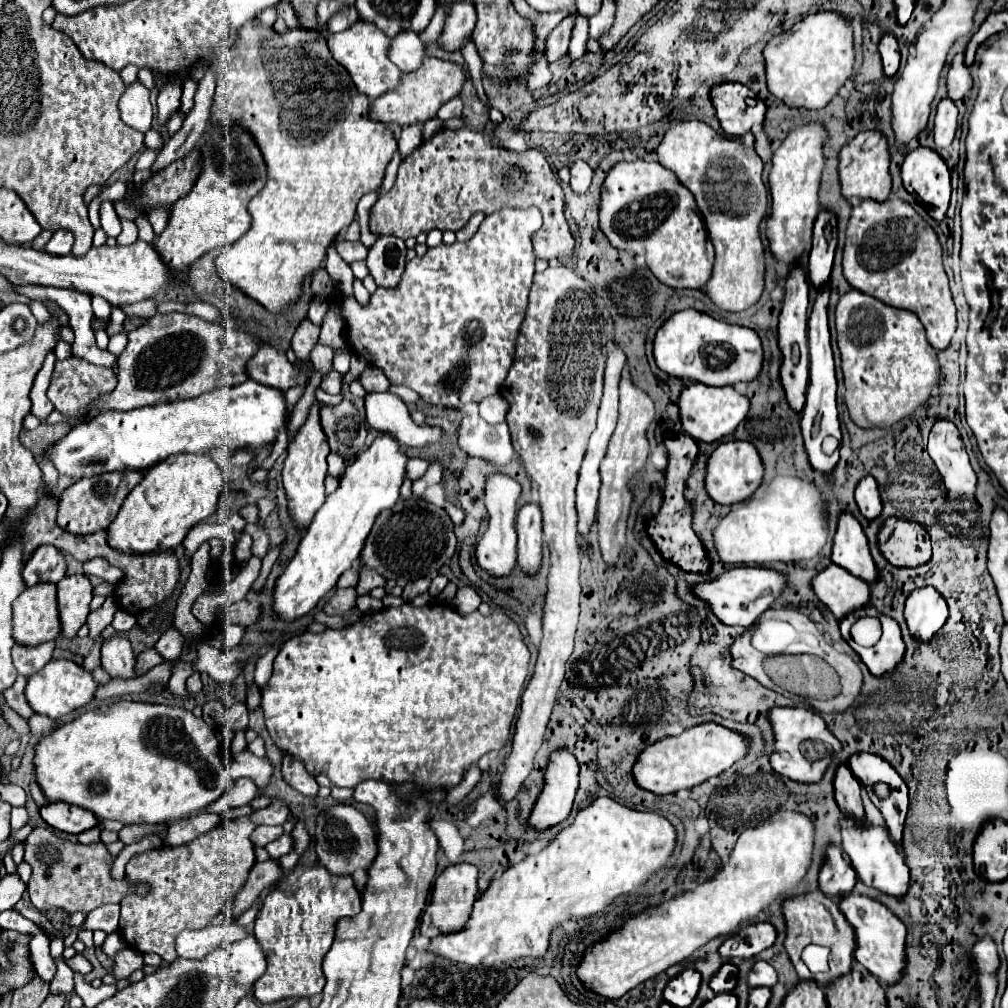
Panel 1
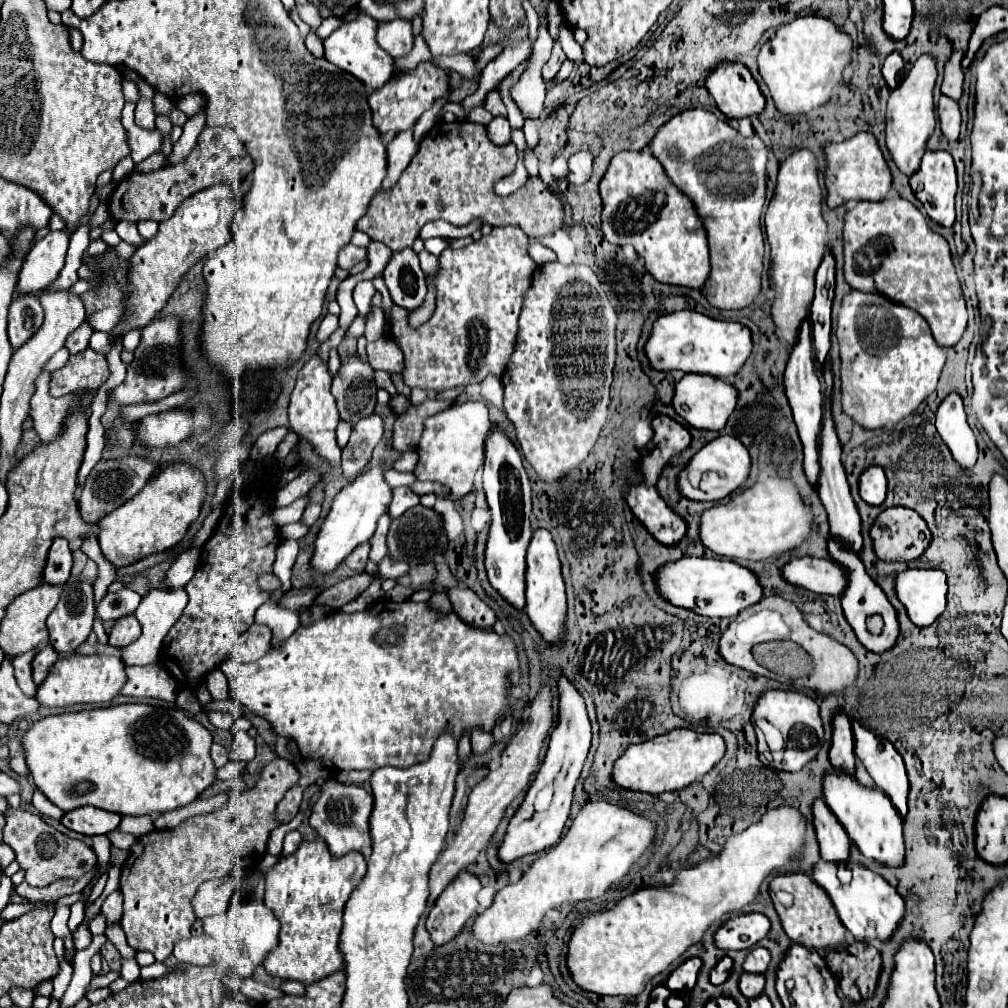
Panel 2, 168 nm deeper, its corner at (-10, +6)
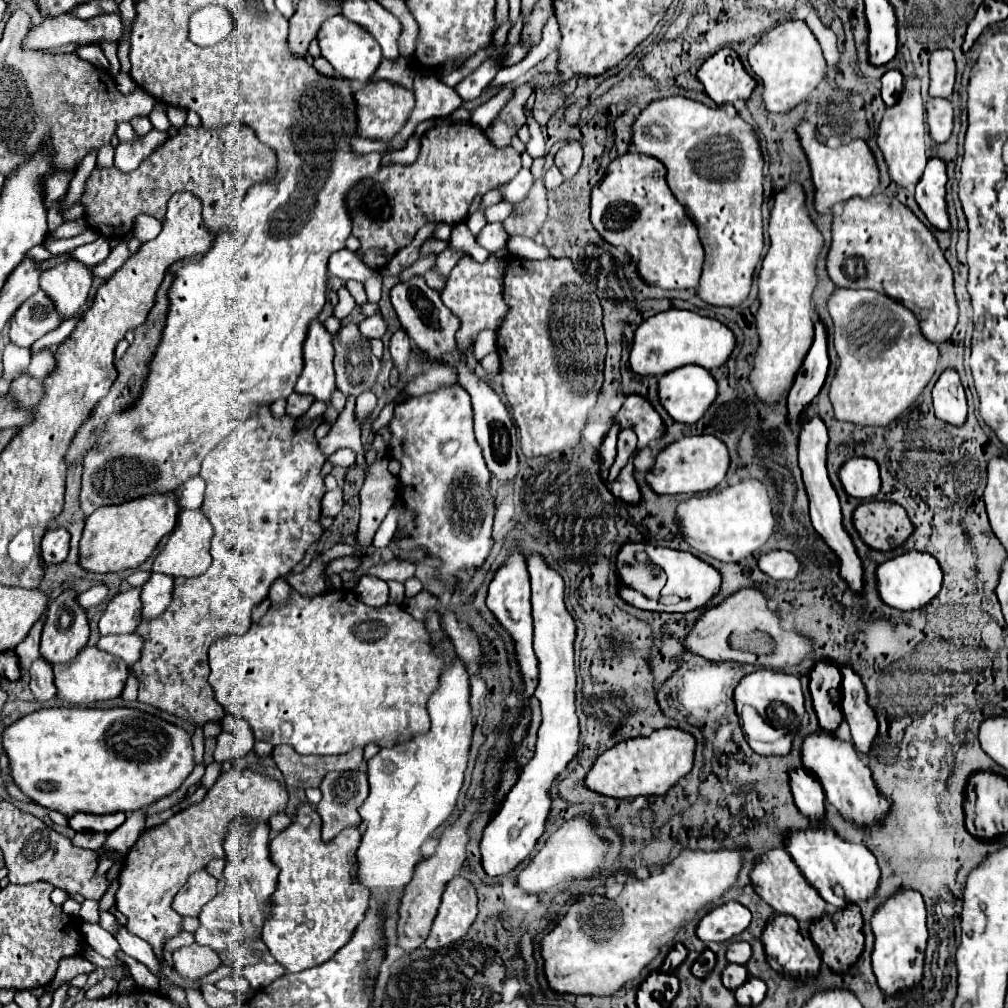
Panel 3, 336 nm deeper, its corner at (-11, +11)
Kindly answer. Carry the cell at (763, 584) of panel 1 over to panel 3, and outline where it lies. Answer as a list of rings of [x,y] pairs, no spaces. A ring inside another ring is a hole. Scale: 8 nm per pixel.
[[[628,543],[622,547],[622,551],[618,553],[618,563],[624,565],[624,563],[630,563],[636,555],[636,551],[644,551],[648,555],[650,561],[658,563],[668,581],[660,593],[660,599],[654,601],[654,599],[648,599],[646,595],[642,593],[636,593],[632,589],[626,589],[626,591],[620,591],[622,599],[626,599],[630,605],[634,607],[640,607],[640,609],[650,609],[650,611],[666,611],[666,613],[688,613],[688,611],[696,611],[696,609],[704,609],[712,597],[716,597],[720,593],[720,587],[722,587],[722,575],[712,567],[708,565],[706,561],[702,561],[700,557],[692,555],[692,553],[686,553],[686,551],[674,551],[674,549],[666,549],[666,547],[654,547],[654,545],[644,545],[644,543]]]

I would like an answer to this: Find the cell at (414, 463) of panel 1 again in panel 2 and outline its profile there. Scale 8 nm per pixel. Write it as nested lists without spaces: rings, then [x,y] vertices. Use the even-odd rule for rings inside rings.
[[[403,452],[401,458],[393,462],[393,468],[399,472],[413,472],[413,466],[417,464],[417,454],[415,452]]]

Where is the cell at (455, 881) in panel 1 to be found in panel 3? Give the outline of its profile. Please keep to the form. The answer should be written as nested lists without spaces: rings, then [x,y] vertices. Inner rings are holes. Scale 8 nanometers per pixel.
[[[454,877],[442,895],[438,915],[432,923],[430,937],[426,939],[428,949],[444,947],[466,935],[472,921],[476,919],[476,889],[464,877]]]

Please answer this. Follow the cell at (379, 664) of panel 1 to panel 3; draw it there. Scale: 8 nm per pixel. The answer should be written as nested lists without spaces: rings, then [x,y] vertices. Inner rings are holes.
[[[340,589],[340,591],[330,591],[326,595],[312,597],[312,599],[306,599],[300,593],[292,591],[292,599],[286,607],[270,607],[268,615],[260,623],[252,623],[248,633],[234,635],[234,637],[228,637],[228,639],[218,639],[210,647],[208,661],[210,661],[210,685],[214,689],[216,701],[226,711],[230,711],[234,717],[248,721],[256,739],[264,739],[270,745],[288,743],[302,755],[310,755],[310,753],[316,753],[316,755],[342,755],[342,753],[350,753],[350,749],[364,749],[370,743],[378,745],[380,749],[382,747],[394,747],[398,743],[406,743],[414,735],[428,733],[430,731],[430,715],[428,715],[428,709],[426,709],[426,701],[428,701],[430,693],[434,693],[434,687],[438,687],[442,669],[446,669],[450,665],[452,653],[454,653],[454,643],[452,643],[450,637],[444,635],[438,641],[438,645],[432,645],[432,637],[430,637],[424,621],[416,621],[400,605],[388,603],[388,605],[382,605],[382,607],[368,607],[360,599],[354,597],[354,591]]]

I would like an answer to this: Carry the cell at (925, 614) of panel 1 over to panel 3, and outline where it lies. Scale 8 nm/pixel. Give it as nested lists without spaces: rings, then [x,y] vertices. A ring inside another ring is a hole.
[[[906,551],[878,567],[878,591],[886,605],[900,609],[900,611],[918,611],[932,603],[932,599],[942,589],[944,573],[938,565],[938,561],[930,553],[920,551]]]

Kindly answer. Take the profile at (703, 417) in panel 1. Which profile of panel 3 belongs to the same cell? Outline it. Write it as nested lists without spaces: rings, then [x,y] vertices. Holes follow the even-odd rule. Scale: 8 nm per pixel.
[[[686,365],[686,367],[680,367],[680,369],[674,369],[674,371],[666,373],[658,381],[658,393],[660,393],[660,401],[662,401],[664,409],[670,413],[670,417],[674,421],[692,425],[692,423],[698,423],[708,413],[710,405],[716,401],[718,383],[710,375],[710,371],[706,371],[698,365]]]

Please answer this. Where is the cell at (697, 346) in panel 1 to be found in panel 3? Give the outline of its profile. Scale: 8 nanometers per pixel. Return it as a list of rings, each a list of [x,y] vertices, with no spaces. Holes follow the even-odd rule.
[[[668,309],[646,319],[634,333],[634,345],[630,351],[630,367],[640,375],[662,377],[678,367],[696,363],[704,369],[722,367],[736,347],[736,335],[730,327],[718,319],[700,317],[692,311]]]

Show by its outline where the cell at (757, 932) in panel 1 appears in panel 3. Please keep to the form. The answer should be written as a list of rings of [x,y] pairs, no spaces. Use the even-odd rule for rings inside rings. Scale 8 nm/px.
[[[726,903],[712,909],[698,925],[698,937],[704,943],[728,941],[734,935],[744,933],[750,927],[752,913],[740,903]]]

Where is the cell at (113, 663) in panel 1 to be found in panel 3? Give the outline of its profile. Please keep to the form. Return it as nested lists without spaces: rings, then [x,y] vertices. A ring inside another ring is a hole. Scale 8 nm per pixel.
[[[128,589],[118,593],[108,601],[108,607],[98,623],[102,635],[118,635],[118,633],[132,633],[140,625],[140,589]]]

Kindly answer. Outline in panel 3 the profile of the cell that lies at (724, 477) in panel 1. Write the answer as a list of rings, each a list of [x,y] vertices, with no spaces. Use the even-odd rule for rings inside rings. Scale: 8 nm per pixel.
[[[696,435],[696,437],[684,437],[672,445],[668,445],[658,457],[656,465],[652,467],[646,481],[656,493],[708,493],[714,487],[718,487],[720,481],[724,481],[726,473],[730,469],[730,453],[724,441],[720,441],[714,435]]]

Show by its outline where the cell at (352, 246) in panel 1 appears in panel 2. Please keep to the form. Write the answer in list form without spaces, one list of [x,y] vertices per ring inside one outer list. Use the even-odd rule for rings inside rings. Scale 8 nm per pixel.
[[[349,244],[349,246],[345,246],[345,248],[339,252],[339,256],[337,256],[337,266],[343,268],[343,270],[351,270],[351,268],[353,268],[357,262],[361,262],[365,256],[367,256],[367,250],[365,250],[365,248],[357,248],[357,246]]]

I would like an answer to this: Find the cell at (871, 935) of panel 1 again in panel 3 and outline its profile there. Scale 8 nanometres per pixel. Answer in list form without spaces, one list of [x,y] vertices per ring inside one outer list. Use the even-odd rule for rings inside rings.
[[[808,827],[804,831],[790,831],[786,835],[786,851],[800,867],[808,883],[820,893],[824,901],[834,905],[838,911],[848,905],[866,903],[880,887],[880,867],[876,857],[856,843],[848,843],[836,835],[832,827]]]

